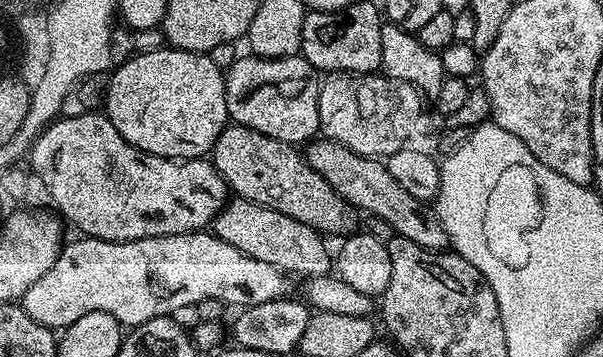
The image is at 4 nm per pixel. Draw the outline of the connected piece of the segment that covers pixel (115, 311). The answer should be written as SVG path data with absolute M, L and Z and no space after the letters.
M209 231L134 241L104 241L84 235L78 238L78 241L70 240L62 248L54 266L38 282L32 283L19 300L21 308L27 311L27 315L31 315L31 319L35 319L35 323L43 323L43 327L54 331L64 331L91 311L109 312L121 326L132 327L156 317L177 315L180 309L188 305L189 308L196 307L208 297L221 300L228 307L246 307L288 298L291 293L290 274L279 267L271 267L271 263L263 263L263 259L251 259L243 255L243 251L231 247L231 243L223 243L223 239L213 236Z

